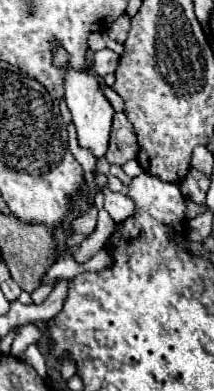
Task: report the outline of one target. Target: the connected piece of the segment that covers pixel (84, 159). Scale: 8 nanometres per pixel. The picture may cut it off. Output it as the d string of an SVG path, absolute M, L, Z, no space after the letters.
M67 124L67 132L69 132L69 146L71 146L71 152L73 152L73 156L77 158L77 162L87 170L87 172L95 172L97 168L97 160L87 152L87 150L83 150L83 148L79 148L79 144L77 144L77 134L75 134L75 126L73 124Z

